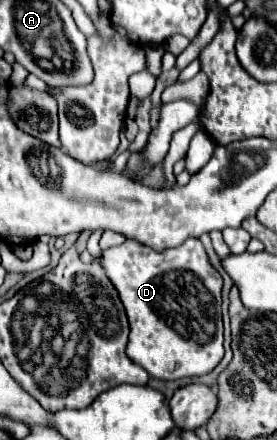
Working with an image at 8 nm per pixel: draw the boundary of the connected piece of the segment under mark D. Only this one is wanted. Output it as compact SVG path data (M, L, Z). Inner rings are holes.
M126 239L122 245L102 251L102 265L106 267L106 273L124 303L130 321L130 341L126 353L136 365L144 367L156 379L174 381L182 377L206 375L222 361L222 277L210 263L200 239L188 239L180 247L166 249L162 253L138 241Z

